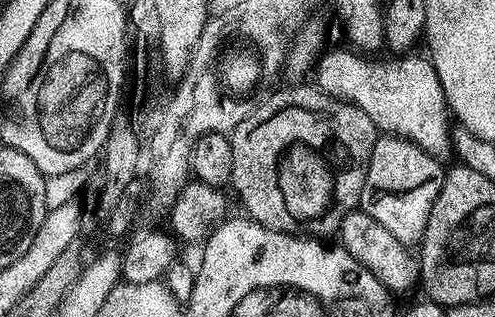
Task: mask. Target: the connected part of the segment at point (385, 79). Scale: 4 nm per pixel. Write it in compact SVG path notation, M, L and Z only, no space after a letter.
M324 49L318 55L313 66L314 85L327 94L331 94L334 98L352 102L354 106L361 108L361 112L365 112L365 116L369 116L369 120L375 125L375 129L380 135L407 138L413 144L417 144L417 148L429 152L434 158L446 159L446 154L452 153L451 136L453 130L452 127L447 127L447 118L449 122L447 100L443 96L439 78L435 75L435 69L431 67L430 61L426 57L395 56L392 57L395 58L392 62L371 62L375 60L368 60L352 49L346 49L327 51Z

